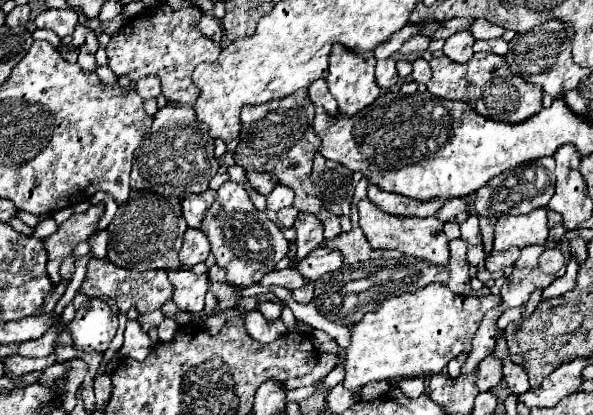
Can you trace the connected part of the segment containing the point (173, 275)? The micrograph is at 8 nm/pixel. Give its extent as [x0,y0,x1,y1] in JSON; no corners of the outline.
[168,269,208,313]

